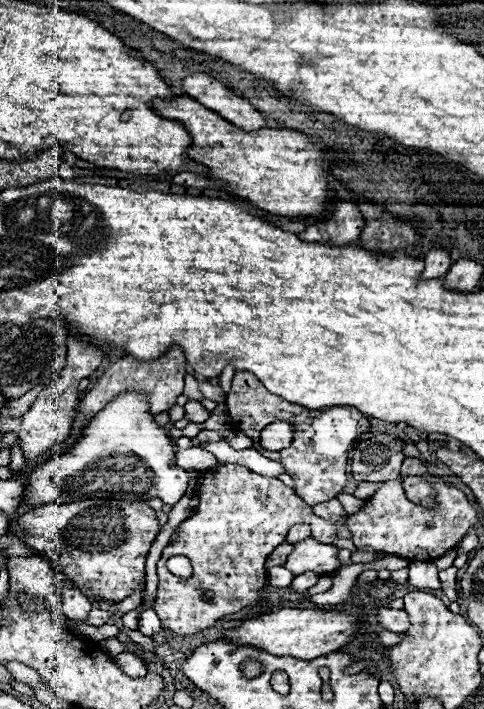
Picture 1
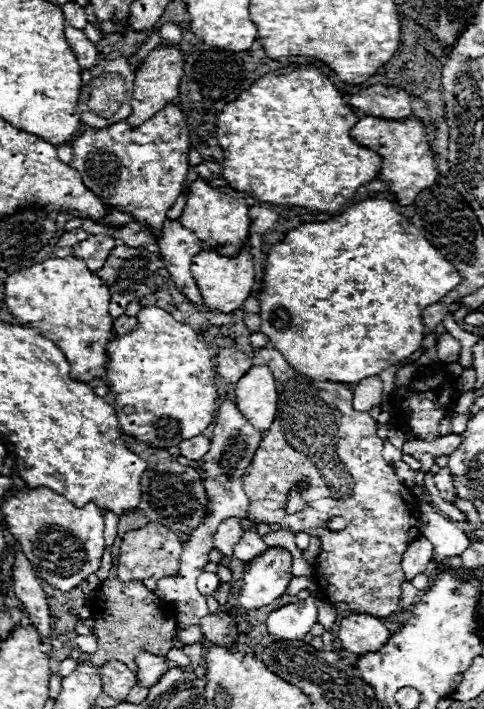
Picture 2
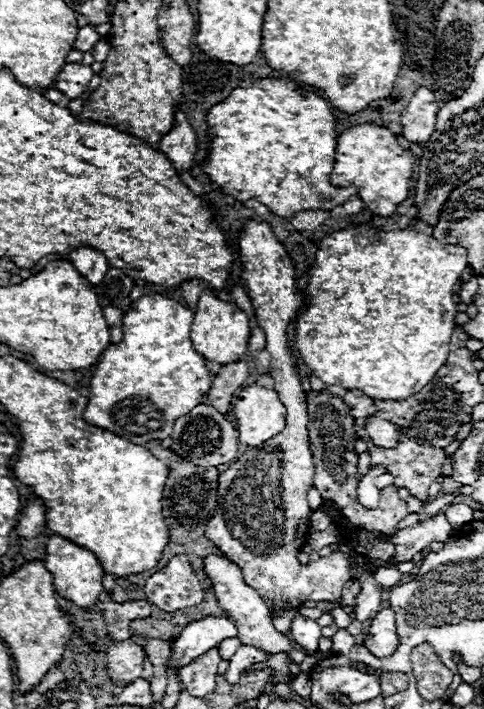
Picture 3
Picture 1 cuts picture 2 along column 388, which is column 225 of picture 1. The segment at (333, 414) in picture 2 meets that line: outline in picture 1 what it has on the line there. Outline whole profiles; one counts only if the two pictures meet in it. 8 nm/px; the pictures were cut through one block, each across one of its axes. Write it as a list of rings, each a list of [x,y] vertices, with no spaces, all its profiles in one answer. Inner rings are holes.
[[[218,462],[206,470],[198,508],[180,526],[178,542],[166,546],[158,562],[158,598],[154,610],[162,626],[176,634],[196,634],[228,614],[256,606],[268,586],[264,562],[268,554],[286,540],[286,532],[292,524],[310,524],[314,538],[324,544],[336,540],[336,524],[316,516],[312,508],[278,478],[254,474],[240,464]],[[172,556],[190,558],[194,566],[192,578],[178,578],[168,572],[166,560]]]

